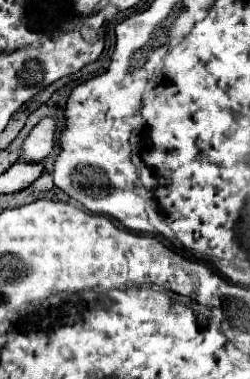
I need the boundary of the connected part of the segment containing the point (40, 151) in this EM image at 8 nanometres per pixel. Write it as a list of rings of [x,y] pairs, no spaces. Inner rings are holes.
[[[51,117],[41,119],[23,143],[23,161],[29,161],[29,163],[43,161],[53,151],[55,129],[57,129],[57,123]]]

